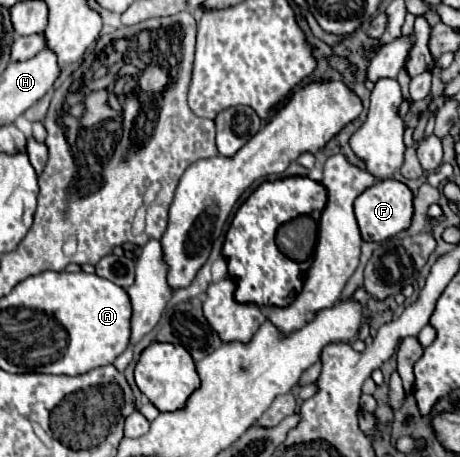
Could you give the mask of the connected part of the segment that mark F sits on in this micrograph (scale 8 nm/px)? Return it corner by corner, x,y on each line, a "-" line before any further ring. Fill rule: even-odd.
376,180
374,186
366,188
354,202
356,220
360,226
360,234
364,242
382,242
398,232
406,230
412,220
412,192
406,184
398,180

